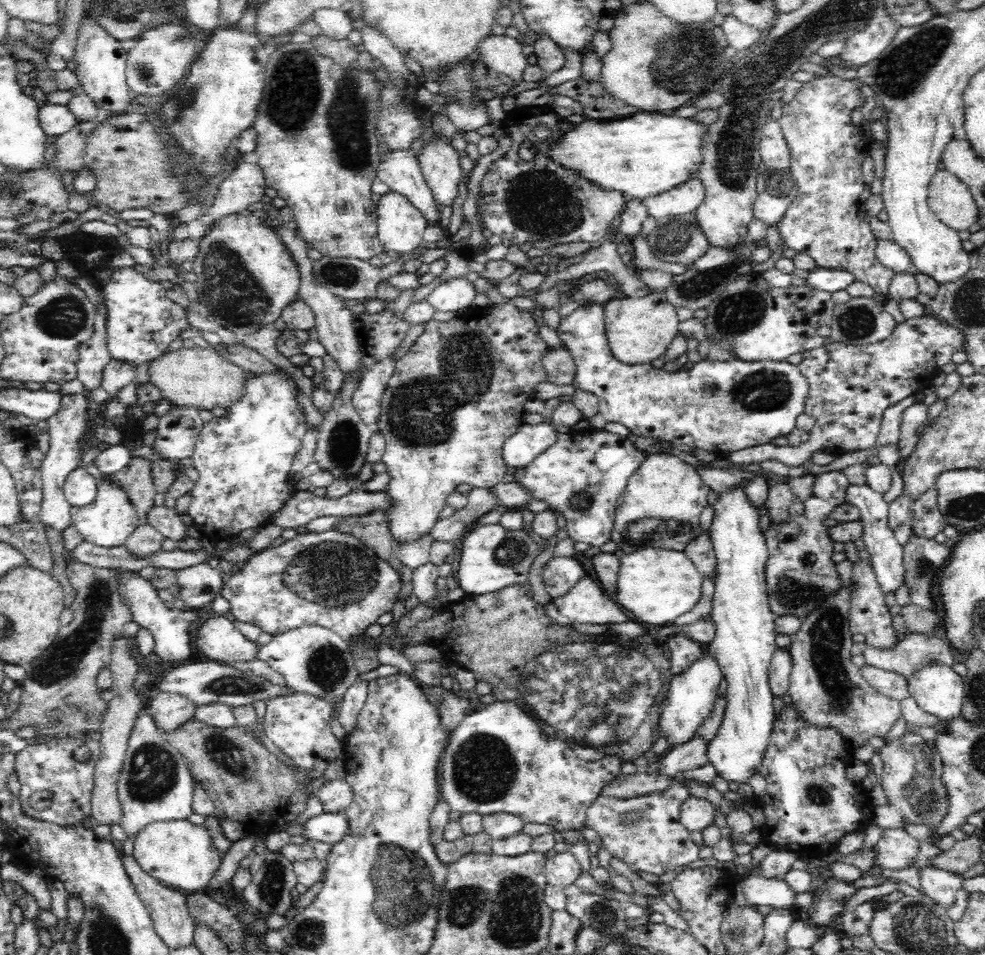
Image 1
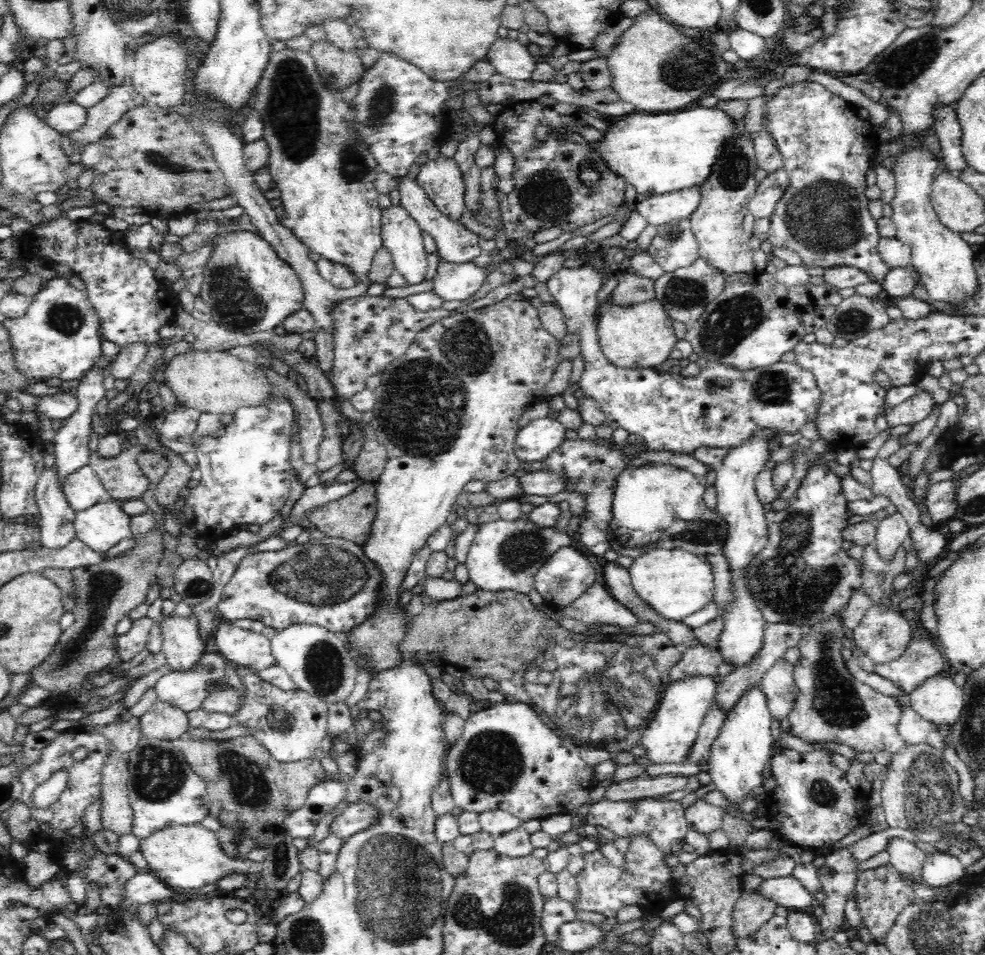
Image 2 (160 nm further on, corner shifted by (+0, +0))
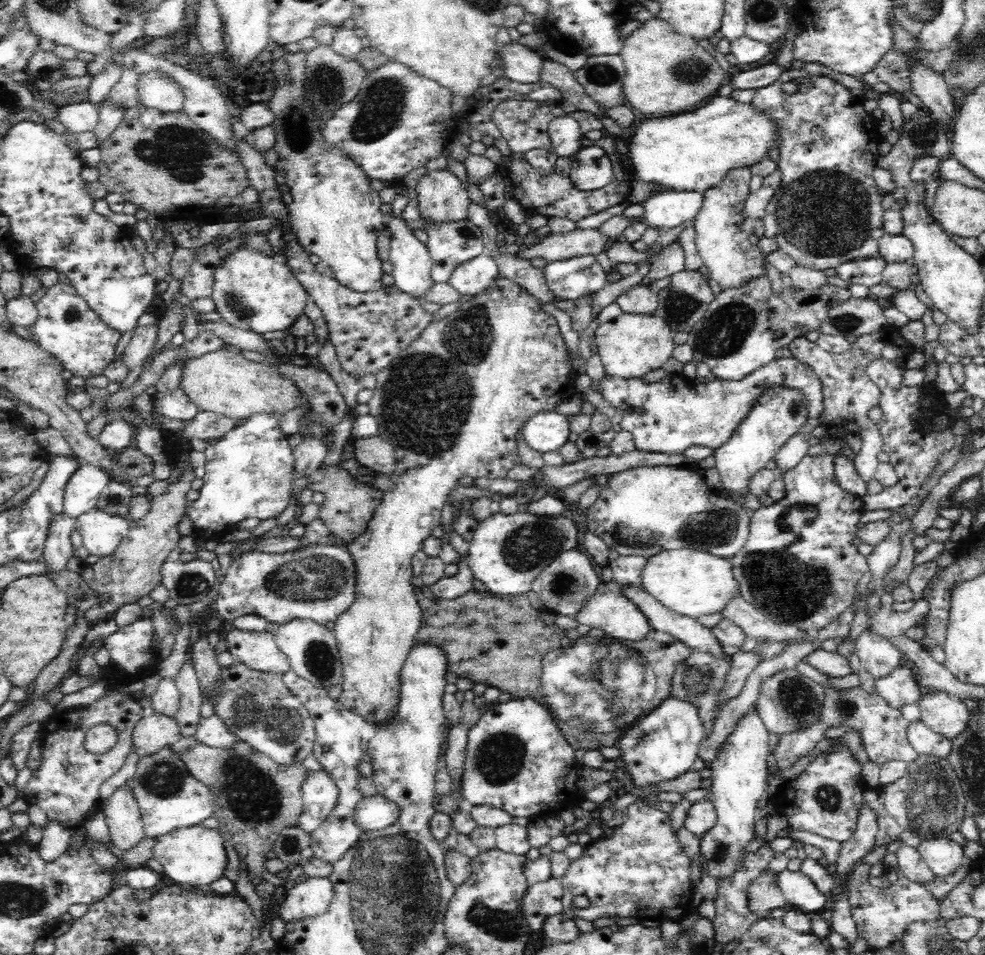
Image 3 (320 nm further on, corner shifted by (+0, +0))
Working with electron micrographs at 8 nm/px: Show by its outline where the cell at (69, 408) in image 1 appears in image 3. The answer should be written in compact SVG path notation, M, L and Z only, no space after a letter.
M65 513L56 514L48 526L42 558L47 561L47 575L66 571L66 564L74 552L70 534L75 529L76 519Z

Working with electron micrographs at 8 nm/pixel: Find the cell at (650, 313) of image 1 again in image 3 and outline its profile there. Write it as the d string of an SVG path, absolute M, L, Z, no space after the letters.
M623 313L612 322L603 321L595 333L596 346L606 375L622 379L644 377L662 367L673 357L675 332L659 315L630 315Z

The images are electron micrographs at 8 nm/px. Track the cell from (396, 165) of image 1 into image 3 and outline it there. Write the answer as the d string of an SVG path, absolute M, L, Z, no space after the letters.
M467 218L458 222L424 222L428 234L427 249L433 260L431 270L435 283L450 280L461 264L484 253L482 229Z

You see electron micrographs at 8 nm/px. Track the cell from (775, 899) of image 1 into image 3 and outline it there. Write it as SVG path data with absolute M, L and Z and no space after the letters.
M786 869L778 873L776 883L778 889L782 891L787 907L809 914L816 911L826 912L830 896L820 892L820 889L801 870L791 872Z

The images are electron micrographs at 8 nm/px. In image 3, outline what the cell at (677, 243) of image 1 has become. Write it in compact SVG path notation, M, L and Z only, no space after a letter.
M674 241L661 250L651 265L649 272L643 276L640 286L655 287L656 282L684 270L684 249L681 243Z

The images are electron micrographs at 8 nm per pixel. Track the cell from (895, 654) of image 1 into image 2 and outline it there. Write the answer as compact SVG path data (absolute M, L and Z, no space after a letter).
M915 628L912 630L912 640L902 656L892 662L876 664L875 673L893 682L909 695L924 680L951 673L951 668L937 641L924 628Z

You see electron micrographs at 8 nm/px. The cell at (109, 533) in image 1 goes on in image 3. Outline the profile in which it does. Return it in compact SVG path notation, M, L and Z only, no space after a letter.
M90 510L76 518L75 529L81 534L83 547L92 556L112 554L129 531L129 520L107 511Z

